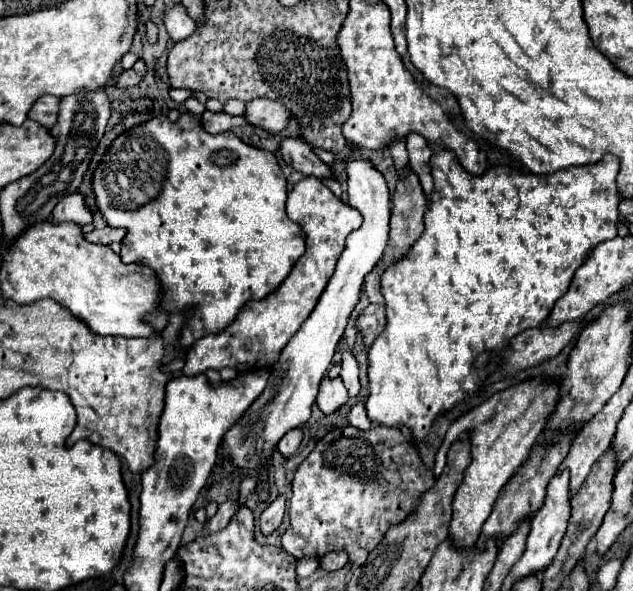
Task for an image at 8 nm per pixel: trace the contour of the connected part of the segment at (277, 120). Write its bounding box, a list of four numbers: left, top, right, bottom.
[243,98,289,132]

